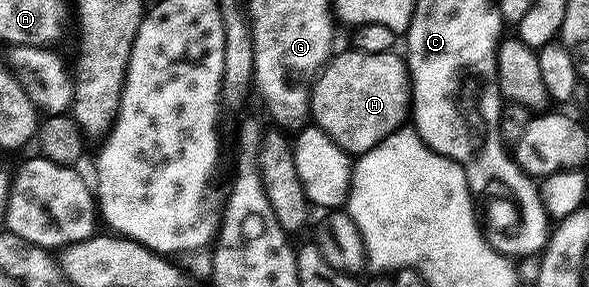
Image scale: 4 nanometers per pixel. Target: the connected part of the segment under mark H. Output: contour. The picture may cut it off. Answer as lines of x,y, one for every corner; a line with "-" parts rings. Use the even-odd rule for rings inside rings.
351,48
345,50
345,54
337,53
311,83
310,118
349,156
359,156
405,125
412,88
408,63
396,52
363,54

